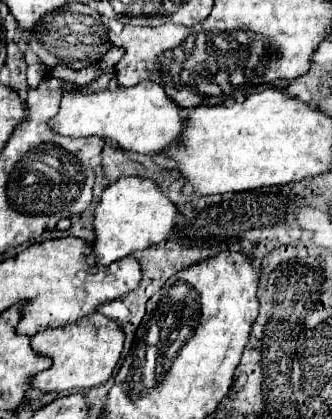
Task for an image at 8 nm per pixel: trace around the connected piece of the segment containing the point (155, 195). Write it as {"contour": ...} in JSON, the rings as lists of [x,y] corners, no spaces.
{"contour":[[[127,176],[109,184],[93,212],[93,254],[95,264],[109,266],[115,260],[121,260],[137,250],[145,250],[151,244],[157,244],[173,232],[173,218],[177,208],[151,180]]]}

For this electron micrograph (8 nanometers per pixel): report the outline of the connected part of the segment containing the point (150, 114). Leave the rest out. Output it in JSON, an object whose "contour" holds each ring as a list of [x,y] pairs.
{"contour":[[[141,80],[131,88],[115,88],[101,92],[63,92],[59,112],[49,120],[49,128],[57,134],[79,138],[99,136],[117,142],[123,150],[139,154],[159,154],[167,150],[183,130],[181,108],[153,80]]]}

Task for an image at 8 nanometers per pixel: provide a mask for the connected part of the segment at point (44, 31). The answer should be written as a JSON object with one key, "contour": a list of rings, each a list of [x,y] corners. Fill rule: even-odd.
{"contour":[[[81,2],[65,4],[63,8],[57,8],[55,12],[49,12],[35,28],[29,32],[29,44],[27,44],[27,32],[25,34],[25,56],[37,58],[41,64],[53,68],[53,66],[67,66],[71,70],[81,70],[89,64],[97,64],[111,48],[107,38],[107,26],[101,22],[101,16]],[[65,52],[63,60],[57,58],[57,54]],[[69,52],[69,54],[67,54]]]}

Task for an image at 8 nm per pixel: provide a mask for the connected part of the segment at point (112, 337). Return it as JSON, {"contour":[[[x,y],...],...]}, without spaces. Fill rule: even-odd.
{"contour":[[[97,312],[91,316],[83,316],[83,320],[77,320],[75,324],[37,332],[31,338],[31,348],[35,354],[51,358],[53,364],[51,368],[35,374],[29,386],[39,392],[67,392],[67,390],[73,392],[73,390],[89,390],[93,386],[105,384],[111,378],[115,364],[119,362],[123,340],[125,334],[117,326],[117,322]]]}

